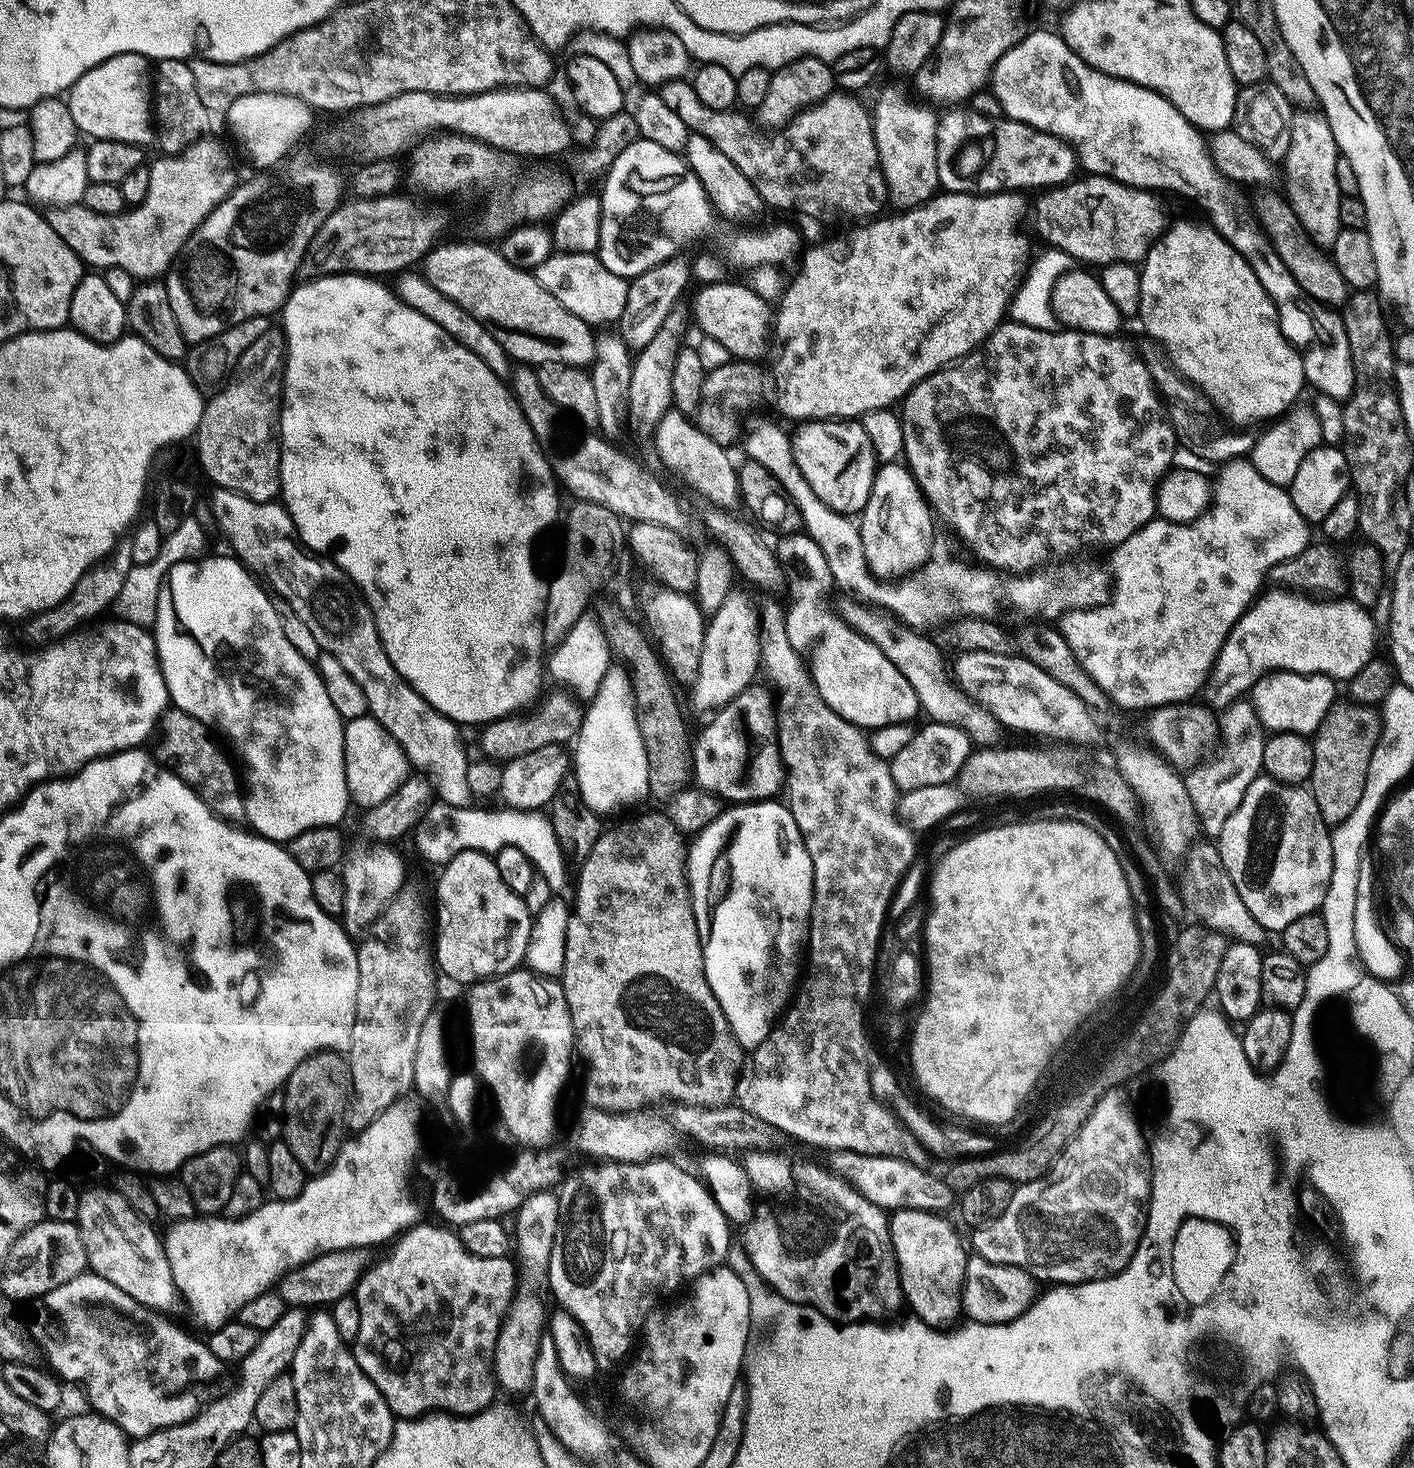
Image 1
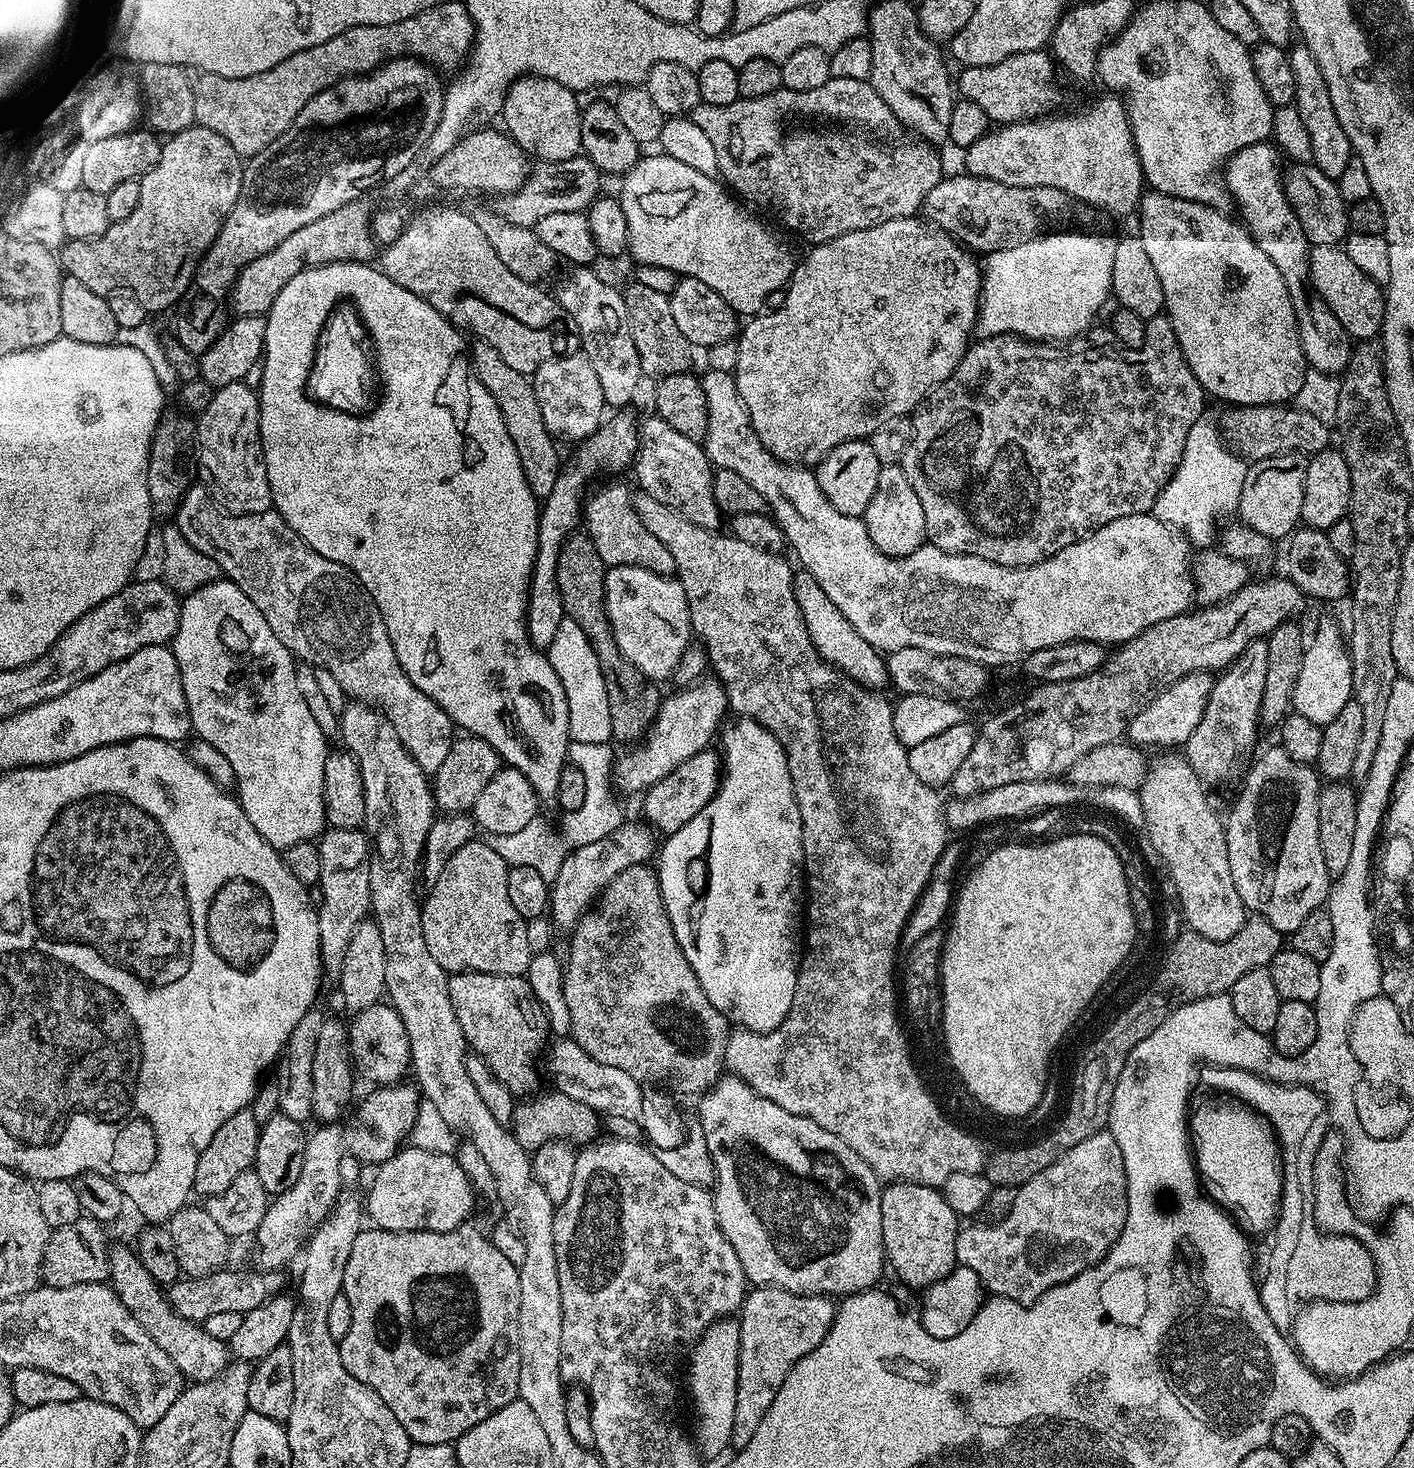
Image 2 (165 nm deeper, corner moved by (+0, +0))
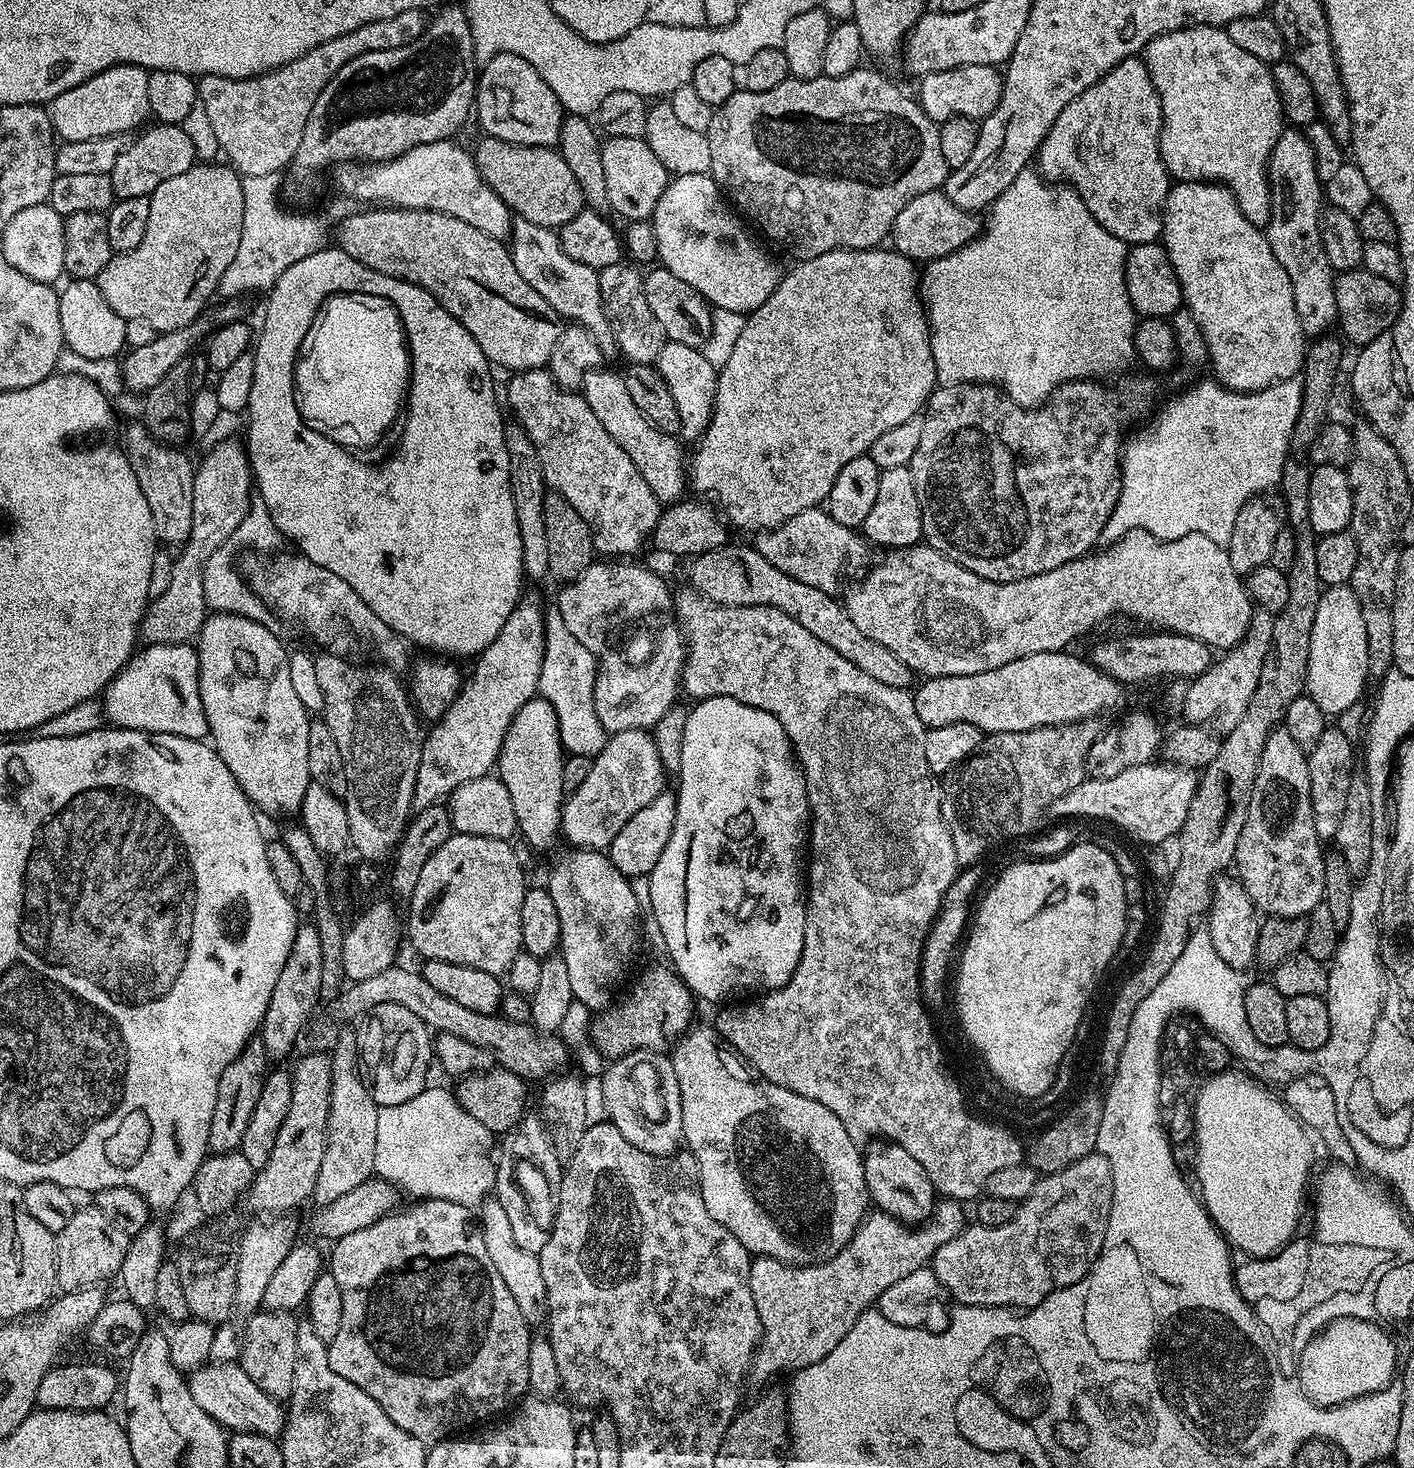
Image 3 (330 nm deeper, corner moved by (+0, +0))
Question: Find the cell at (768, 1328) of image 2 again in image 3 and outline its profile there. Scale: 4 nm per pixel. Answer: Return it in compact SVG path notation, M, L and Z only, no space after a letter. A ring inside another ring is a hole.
M937 1199L927 1220L913 1228L885 1212L869 1211L844 1249L821 1264L783 1264L768 1256L753 1259L750 1266L750 1294L754 1294L754 1306L758 1310L761 1329L760 1343L756 1345L756 1353L752 1355L751 1379L768 1380L779 1372L795 1374L826 1358L826 1354L830 1354L830 1350L834 1350L834 1346L838 1346L838 1342L842 1342L842 1338L850 1334L860 1315L875 1305L882 1290L888 1289L893 1282L906 1278L906 1274L914 1274L914 1270L925 1267L938 1246L946 1246L946 1242L964 1231L966 1221L960 1208L963 1207L955 1200Z

